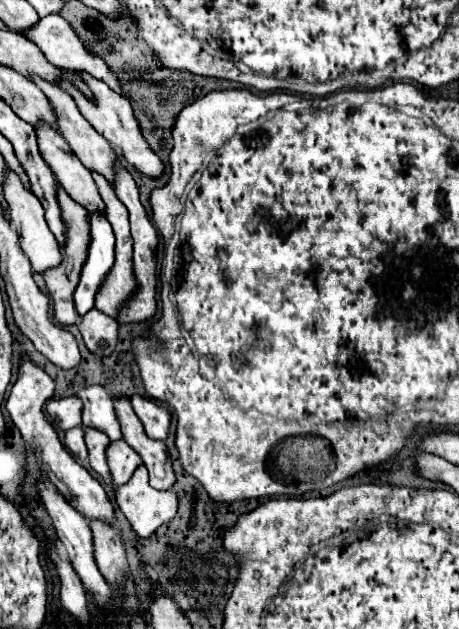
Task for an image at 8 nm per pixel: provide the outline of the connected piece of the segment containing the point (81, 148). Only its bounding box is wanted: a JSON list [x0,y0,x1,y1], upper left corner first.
[34,78,116,186]

